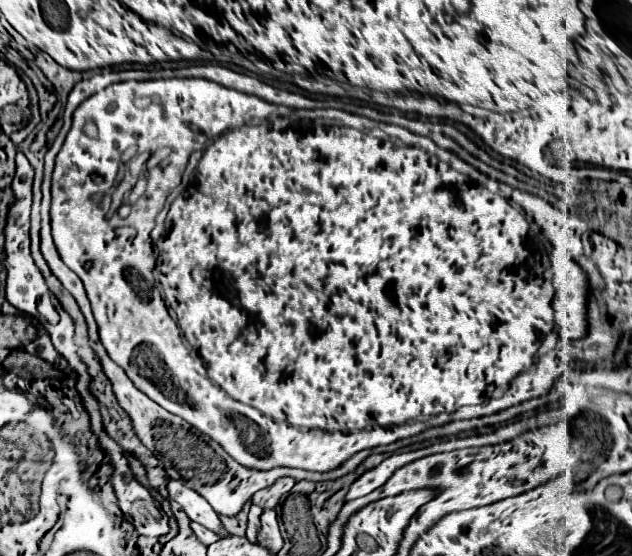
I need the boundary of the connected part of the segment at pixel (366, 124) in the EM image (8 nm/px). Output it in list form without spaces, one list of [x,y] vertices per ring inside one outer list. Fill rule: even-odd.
[[[169,78],[169,80],[145,80],[145,82],[135,82],[135,80],[131,80],[131,82],[111,84],[109,88],[97,92],[97,96],[91,96],[89,100],[85,100],[85,104],[79,104],[79,106],[77,106],[77,112],[73,112],[73,126],[71,126],[71,130],[69,130],[69,134],[67,134],[67,138],[65,138],[65,142],[63,142],[59,154],[57,154],[57,162],[55,162],[55,170],[53,170],[53,180],[51,180],[51,196],[53,196],[53,198],[51,198],[51,232],[53,232],[55,246],[57,246],[59,254],[61,254],[61,260],[63,260],[63,262],[83,280],[83,284],[85,284],[87,296],[89,296],[89,300],[91,300],[93,316],[95,316],[97,326],[99,326],[101,344],[105,346],[105,350],[107,350],[107,354],[113,358],[113,362],[117,362],[117,364],[125,370],[125,374],[131,378],[131,382],[133,382],[143,394],[147,394],[151,400],[155,400],[159,406],[163,406],[163,408],[169,410],[171,414],[177,414],[177,416],[181,416],[183,420],[187,420],[187,422],[189,422],[191,426],[195,426],[201,434],[205,434],[205,436],[213,438],[215,442],[219,442],[229,456],[233,456],[239,464],[243,464],[243,466],[247,466],[247,468],[271,470],[271,468],[275,468],[275,466],[295,466],[295,468],[325,472],[325,470],[331,470],[331,468],[339,466],[341,462],[345,462],[351,454],[355,454],[355,452],[359,452],[359,450],[373,448],[373,446],[379,446],[379,444],[391,444],[391,442],[395,442],[395,440],[399,440],[399,438],[415,436],[415,434],[423,432],[425,428],[441,426],[441,424],[447,424],[447,422],[451,422],[451,420],[455,420],[455,418],[485,416],[485,414],[495,414],[495,412],[499,412],[499,410],[505,410],[505,406],[507,406],[507,402],[505,402],[507,394],[521,394],[521,396],[525,396],[523,400],[517,400],[517,404],[519,404],[519,402],[525,402],[525,400],[531,400],[531,398],[537,398],[537,396],[549,392],[549,388],[553,386],[555,378],[561,376],[561,372],[563,372],[563,370],[553,370],[551,364],[539,364],[539,362],[537,362],[537,364],[533,366],[533,356],[535,356],[537,348],[541,346],[541,342],[543,342],[543,338],[545,338],[545,334],[537,330],[537,304],[539,304],[539,316],[545,316],[545,318],[549,316],[549,320],[551,320],[551,322],[549,322],[549,324],[551,324],[551,330],[553,330],[553,310],[555,310],[555,324],[557,324],[557,318],[563,318],[563,316],[557,316],[557,308],[553,308],[555,288],[553,288],[553,284],[545,278],[545,272],[547,272],[547,268],[549,268],[549,260],[547,260],[543,242],[539,240],[539,244],[537,244],[537,234],[531,230],[529,220],[519,212],[519,208],[513,208],[513,206],[509,204],[509,202],[519,204],[525,212],[533,212],[533,220],[537,220],[537,204],[541,204],[541,200],[537,200],[537,196],[531,196],[531,194],[521,192],[521,190],[513,190],[513,188],[503,186],[503,184],[497,184],[497,190],[495,190],[495,188],[491,188],[489,178],[485,178],[479,170],[475,170],[473,166],[465,164],[465,162],[459,160],[455,154],[437,150],[437,146],[433,146],[433,142],[431,142],[429,138],[409,134],[409,132],[407,132],[405,128],[401,128],[401,126],[387,124],[387,130],[381,128],[381,126],[383,126],[381,122],[373,122],[373,120],[363,118],[363,116],[353,116],[353,114],[347,114],[347,112],[341,112],[341,110],[307,110],[307,120],[303,120],[301,114],[299,114],[297,110],[293,110],[293,108],[273,106],[273,104],[269,104],[269,102],[257,98],[257,96],[243,94],[243,92],[237,92],[237,90],[229,90],[229,88],[225,88],[225,86],[213,84],[213,82],[203,80],[203,78]],[[265,116],[269,116],[269,122],[253,122],[253,124],[249,124],[249,120],[265,120]],[[89,120],[93,120],[93,124],[97,126],[97,138],[89,138],[89,136],[85,134],[85,130],[83,130]],[[371,130],[383,130],[383,132],[387,132],[387,134],[385,134],[385,138],[383,138],[383,136],[379,138],[379,136],[373,136]],[[133,144],[139,146],[139,152],[145,152],[145,150],[155,152],[157,148],[169,146],[169,148],[171,148],[171,154],[169,154],[169,158],[161,160],[161,162],[149,172],[147,192],[145,192],[143,198],[139,200],[141,204],[137,204],[137,208],[141,208],[141,212],[145,215],[135,215],[131,213],[129,218],[121,218],[117,212],[111,214],[111,192],[109,192],[109,190],[113,190],[113,186],[115,186],[115,176],[117,176],[117,170],[121,167],[121,156],[123,156],[123,152],[125,152],[129,146],[133,146]],[[195,150],[205,150],[205,152],[203,152],[203,158],[201,158],[197,170],[193,172],[187,190],[171,204],[171,210],[169,210],[169,230],[171,230],[171,232],[169,232],[169,236],[167,236],[163,242],[157,242],[157,248],[161,250],[161,252],[157,252],[159,268],[163,268],[163,272],[165,272],[165,274],[161,274],[161,282],[157,284],[157,280],[159,280],[155,275],[157,274],[157,270],[155,270],[155,273],[152,271],[152,267],[155,268],[156,264],[156,254],[150,233],[155,226],[157,212],[163,208],[165,198],[171,194],[171,190],[181,182],[181,174],[183,174],[183,170],[185,170],[185,166],[187,166],[187,162],[189,162],[191,152],[195,152]],[[97,192],[105,192],[107,196],[105,196],[101,202],[93,202],[91,198],[93,198],[93,194],[97,194]],[[483,208],[485,208],[485,210],[491,210],[491,208],[497,210],[497,216],[493,214],[493,218],[485,218],[487,222],[491,220],[491,222],[497,222],[497,224],[479,224],[479,218],[477,218],[477,216],[481,216],[481,210],[483,210]],[[165,300],[167,300],[167,308],[169,308],[169,310],[175,310],[177,320],[173,320],[173,316],[169,316],[169,310],[165,310]],[[185,340],[197,350],[197,354],[199,354],[199,358],[203,360],[203,364],[201,364],[201,360],[195,360],[193,354],[185,348]],[[529,368],[531,368],[531,378],[525,380],[525,376],[521,376],[521,374],[529,374],[529,372],[527,372]],[[221,388],[227,388],[229,394],[249,394],[249,396],[253,396],[253,400],[233,400],[233,396],[225,396],[225,392],[221,392]],[[495,390],[503,390],[503,394],[501,394],[499,398],[495,398]],[[253,404],[265,406],[265,408],[269,408],[269,412],[265,412],[265,408],[257,408],[257,406],[253,406]]]

